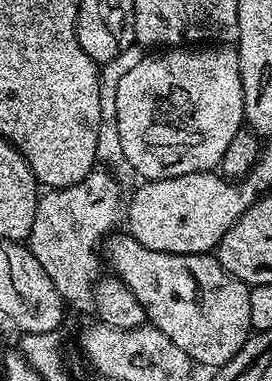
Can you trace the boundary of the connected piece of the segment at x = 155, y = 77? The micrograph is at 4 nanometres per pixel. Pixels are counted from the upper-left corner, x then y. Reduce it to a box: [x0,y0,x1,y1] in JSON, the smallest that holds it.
[117,45,245,181]

